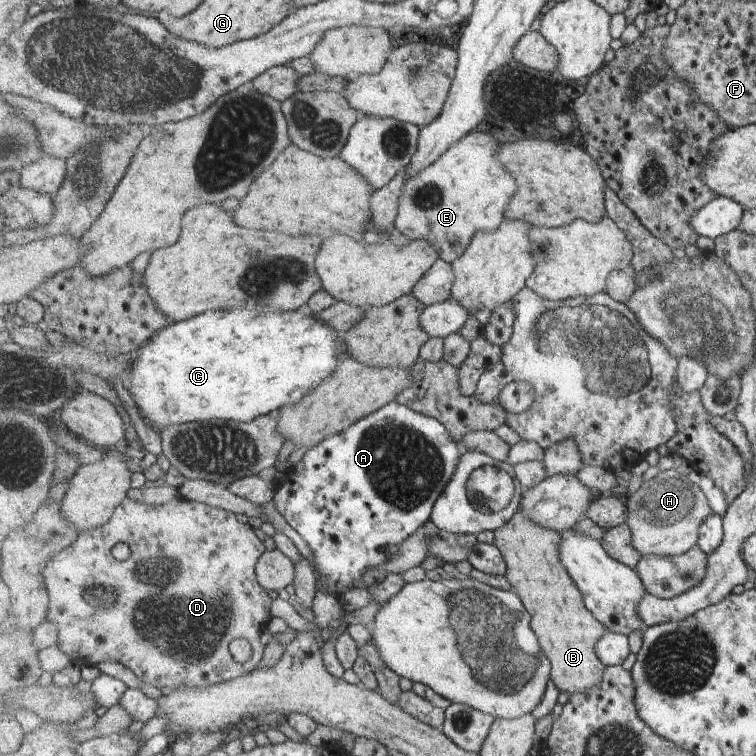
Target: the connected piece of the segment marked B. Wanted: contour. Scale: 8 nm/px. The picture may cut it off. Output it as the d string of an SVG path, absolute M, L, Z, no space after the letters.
M523 511L518 513L500 529L494 531L495 544L501 549L508 571L505 576L511 586L511 590L517 592L522 598L527 610L531 611L533 618L533 630L537 632L541 646L545 654L552 662L552 680L561 692L572 695L597 688L604 677L607 665L599 658L596 646L599 640L605 636L606 626L589 610L586 605L582 590L579 590L575 579L569 574L565 563L560 557L560 544L562 534L559 531L545 528L535 522Z

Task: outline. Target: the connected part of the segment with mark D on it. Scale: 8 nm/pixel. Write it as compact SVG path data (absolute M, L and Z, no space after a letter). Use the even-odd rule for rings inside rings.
M180 496L164 505L150 505L137 500L125 499L121 506L118 506L113 513L111 520L99 528L80 530L77 540L73 544L53 557L45 570L45 580L50 594L49 618L61 626L61 648L63 652L79 654L79 656L93 656L88 658L90 664L98 664L103 660L112 659L127 666L139 678L147 684L157 688L190 687L207 689L210 686L233 680L251 673L259 668L265 652L263 644L263 628L271 620L272 600L269 591L261 586L258 579L256 566L259 559L267 552L265 542L257 536L257 532L248 523L243 523L237 514L226 511L222 508L206 505L204 502L195 502ZM126 543L131 555L126 560L117 560L113 554L113 548L117 544ZM235 638L246 639L252 647L252 655L245 663L235 662L235 654L231 654L231 642Z

